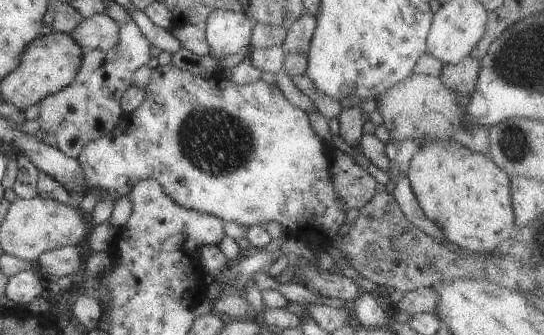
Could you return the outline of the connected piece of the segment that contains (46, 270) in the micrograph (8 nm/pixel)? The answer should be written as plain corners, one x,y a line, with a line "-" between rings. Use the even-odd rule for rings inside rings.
78,246
50,249
50,251
42,253
37,261
40,273
50,279
74,275
80,269
80,264
82,263

